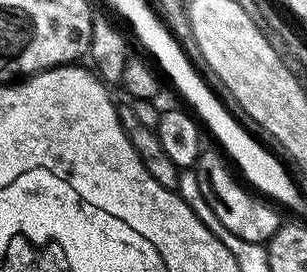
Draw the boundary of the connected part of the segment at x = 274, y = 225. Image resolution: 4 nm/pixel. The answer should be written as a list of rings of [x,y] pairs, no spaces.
[[[210,150],[203,151],[192,169],[196,174],[196,182],[200,182],[204,199],[208,201],[208,206],[212,206],[212,214],[216,214],[216,218],[220,218],[220,222],[224,222],[224,226],[236,234],[236,238],[244,238],[244,242],[266,244],[280,227],[279,209],[273,203],[259,198],[253,191],[245,192],[234,181],[233,174],[222,165],[223,157],[219,156]]]

